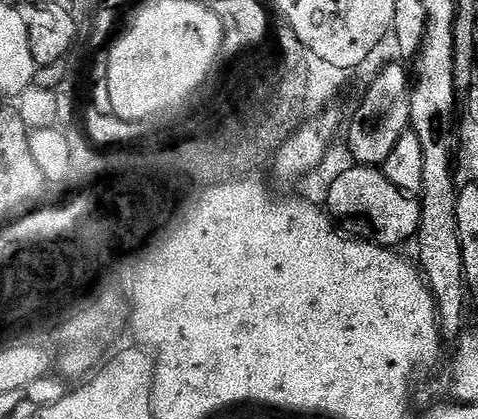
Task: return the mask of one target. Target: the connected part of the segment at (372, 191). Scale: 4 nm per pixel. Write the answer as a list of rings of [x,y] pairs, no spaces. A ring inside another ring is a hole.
[[[356,166],[340,175],[332,183],[324,207],[342,233],[390,250],[396,249],[396,244],[405,244],[408,240],[410,243],[416,237],[421,221],[420,203],[396,188],[377,166]]]

